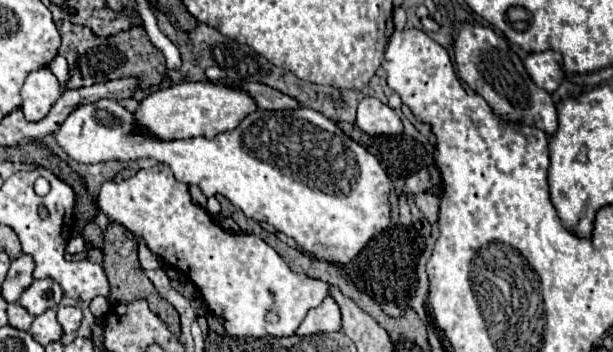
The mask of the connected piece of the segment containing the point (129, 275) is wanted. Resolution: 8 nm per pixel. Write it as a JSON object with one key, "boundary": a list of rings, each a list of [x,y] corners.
{"boundary":[[[110,222],[108,228],[104,230],[104,270],[108,274],[112,292],[110,292],[110,300],[112,302],[120,302],[120,304],[130,304],[136,298],[146,298],[150,304],[150,310],[156,312],[166,326],[170,328],[170,332],[180,334],[180,318],[178,312],[174,310],[172,304],[168,304],[158,290],[154,288],[154,284],[150,284],[150,278],[144,274],[140,260],[138,260],[138,240],[134,238],[134,234],[130,230],[126,230],[122,224],[118,222]]]}

